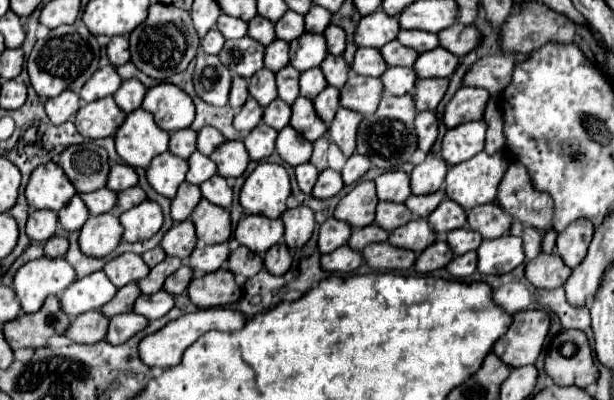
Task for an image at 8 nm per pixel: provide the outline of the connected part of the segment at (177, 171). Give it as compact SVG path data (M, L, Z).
M165 151L157 157L153 157L151 165L147 167L147 183L163 197L173 199L177 193L177 187L185 181L187 161Z

